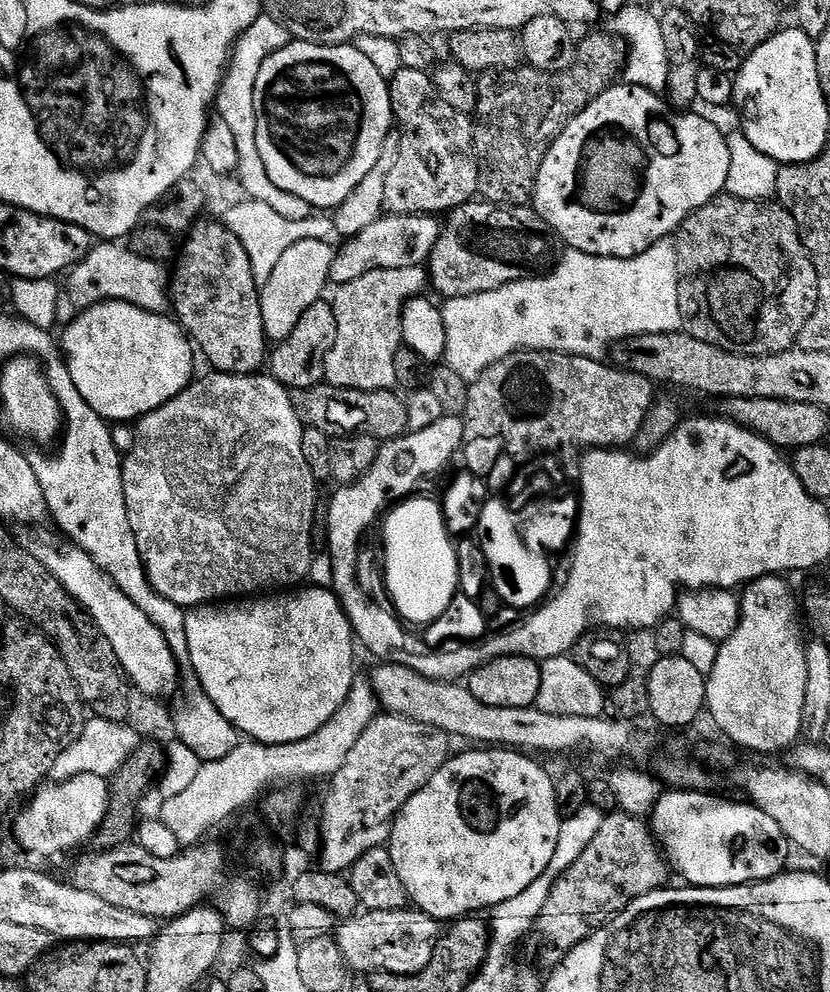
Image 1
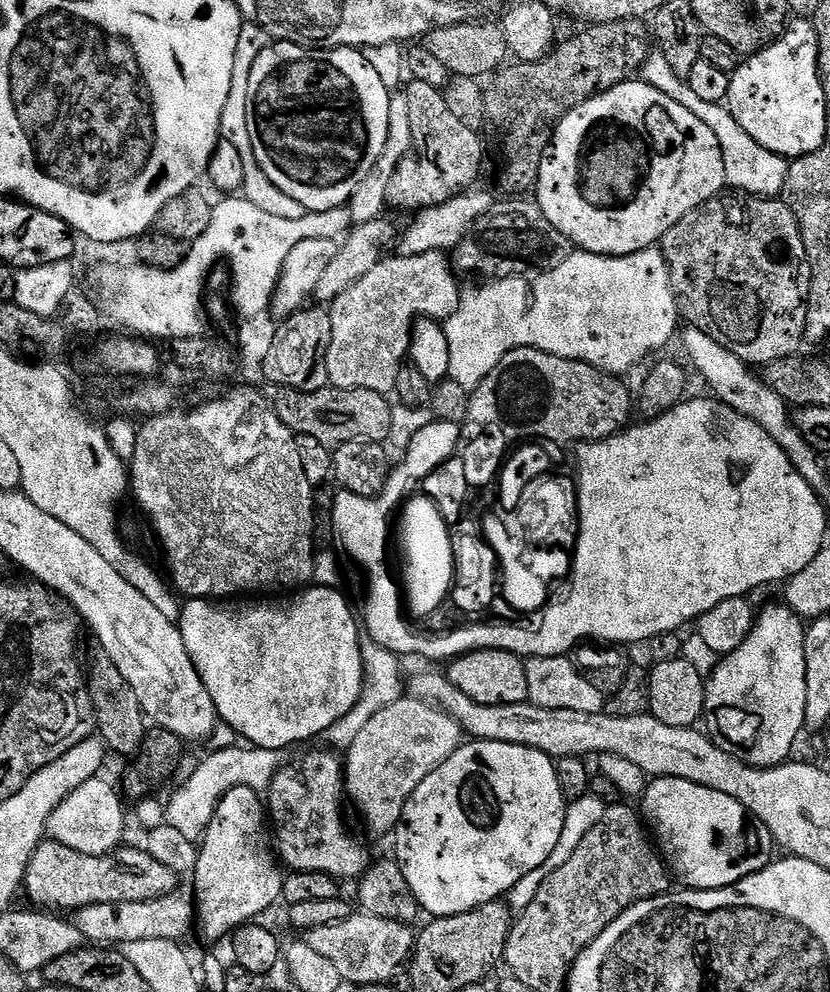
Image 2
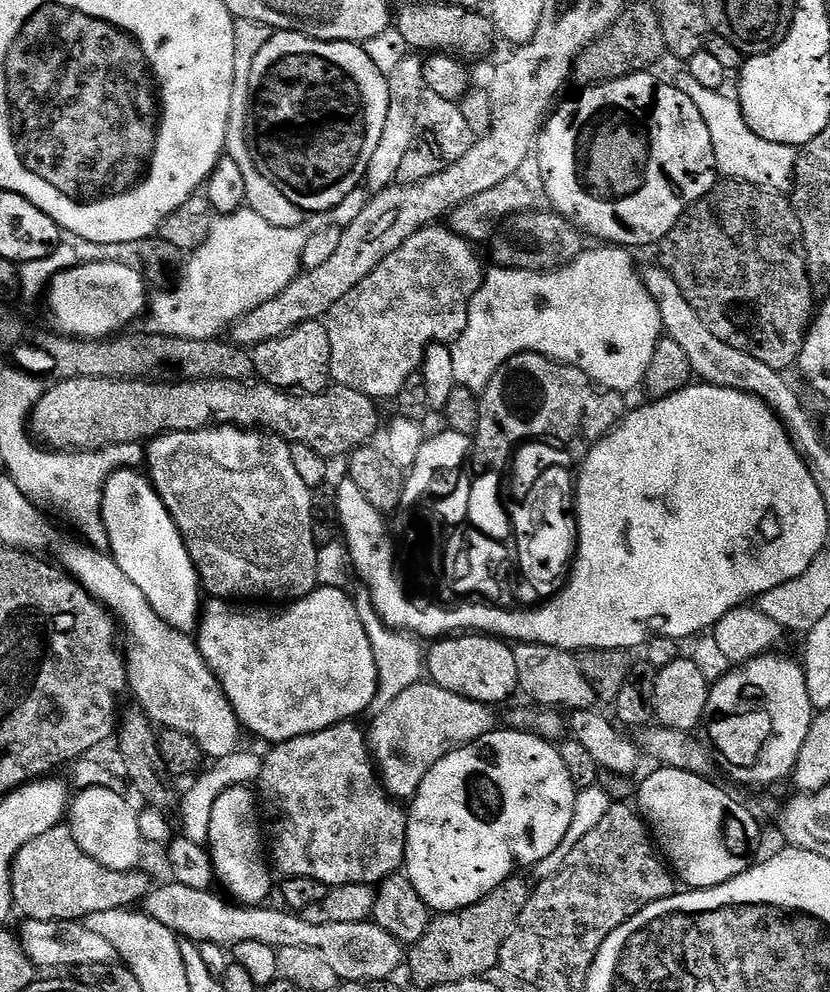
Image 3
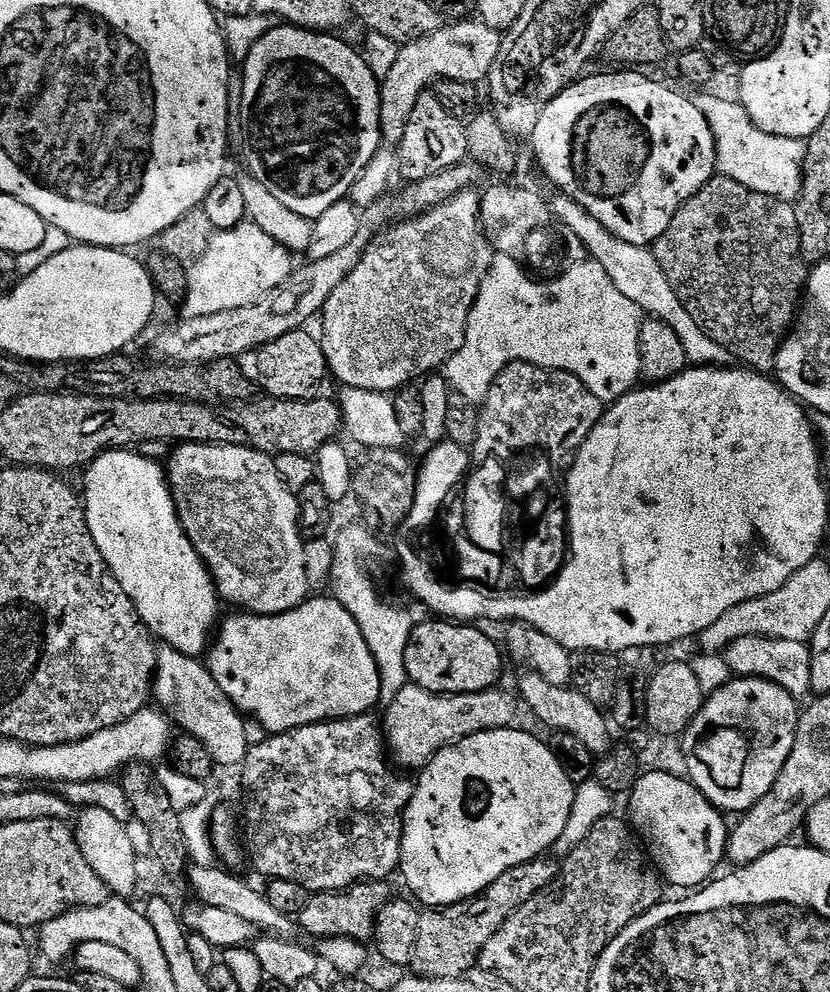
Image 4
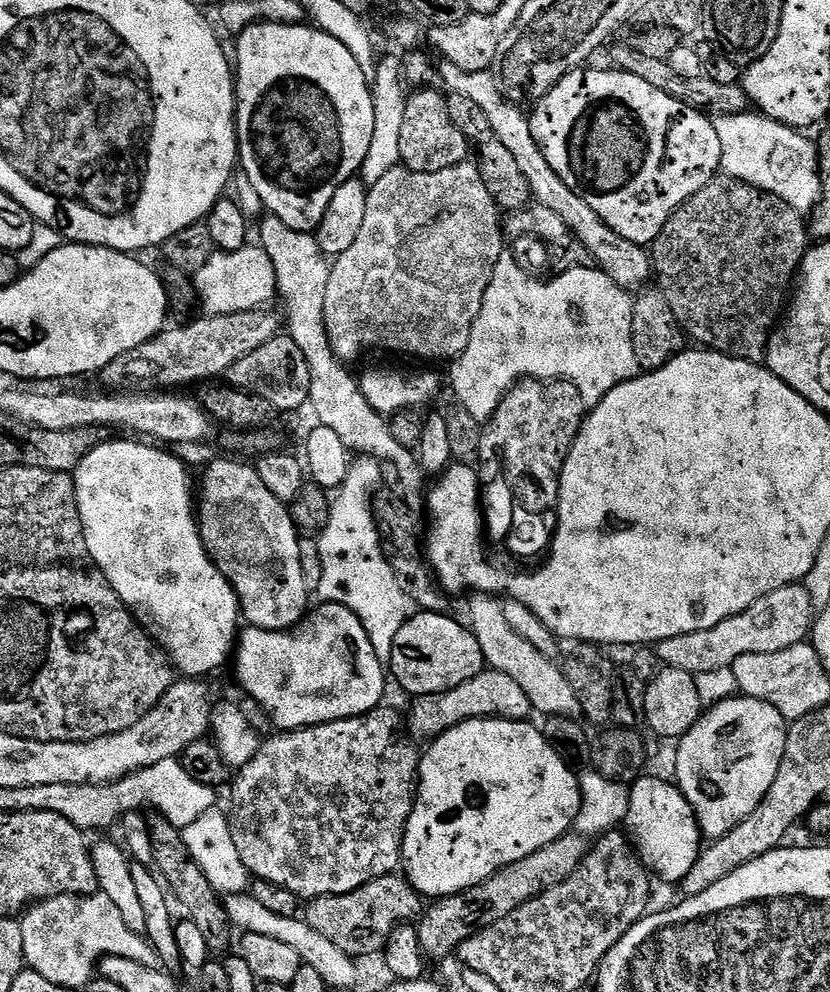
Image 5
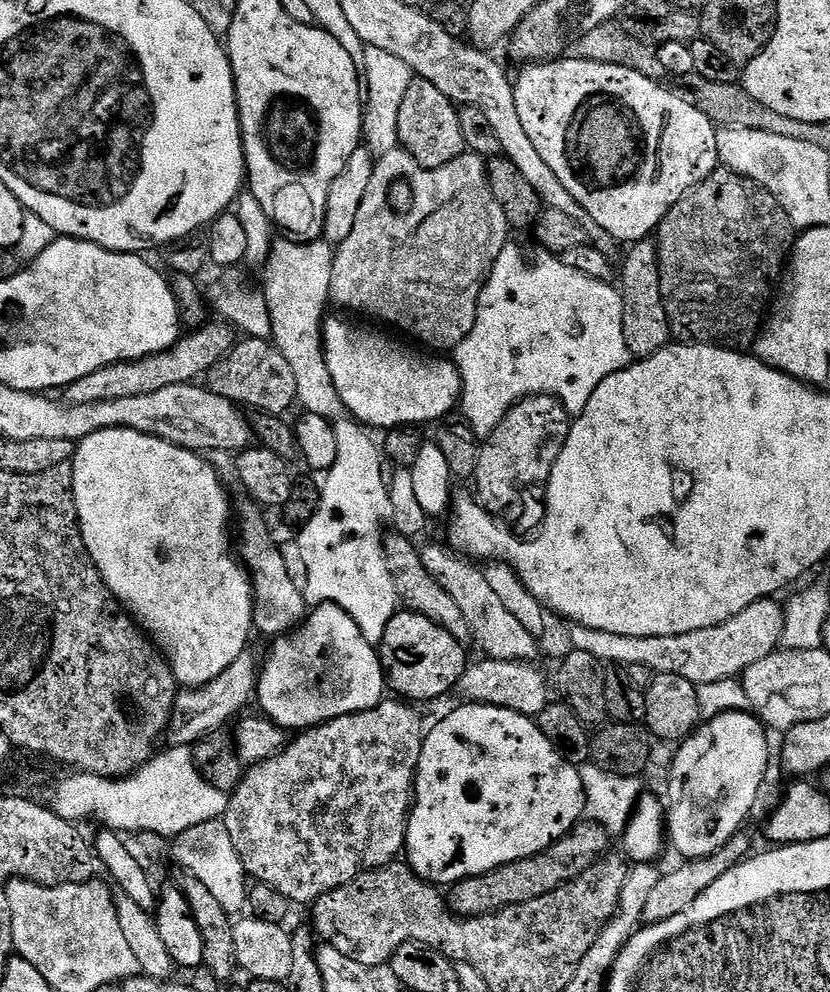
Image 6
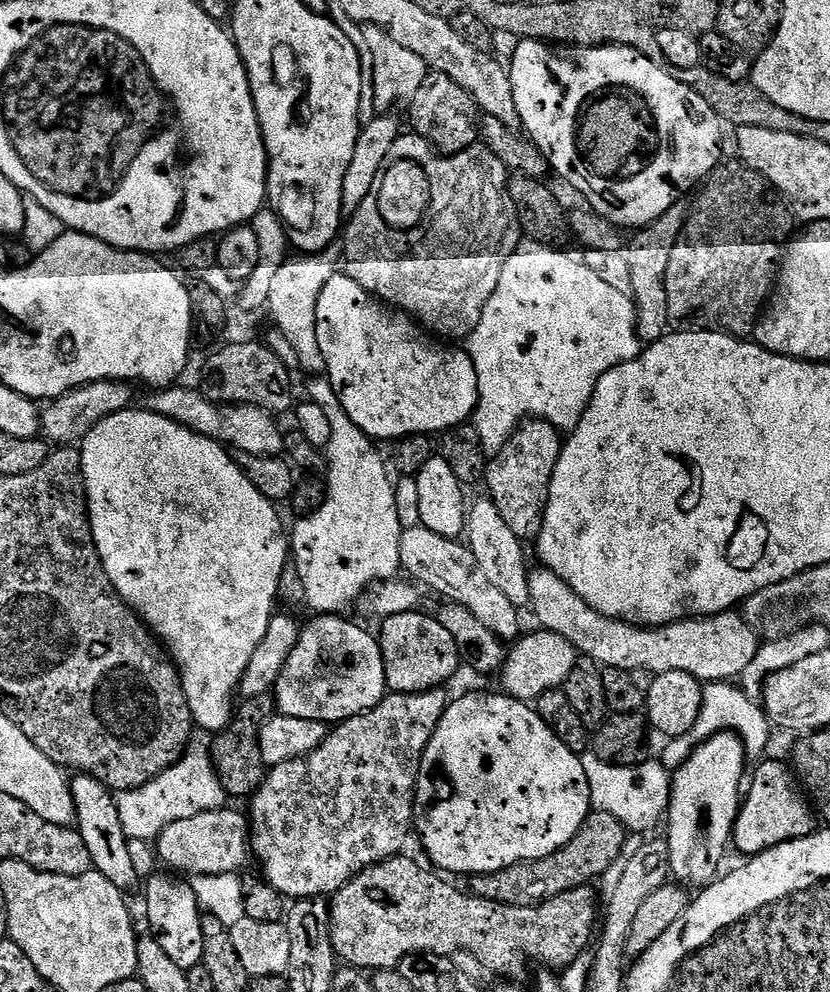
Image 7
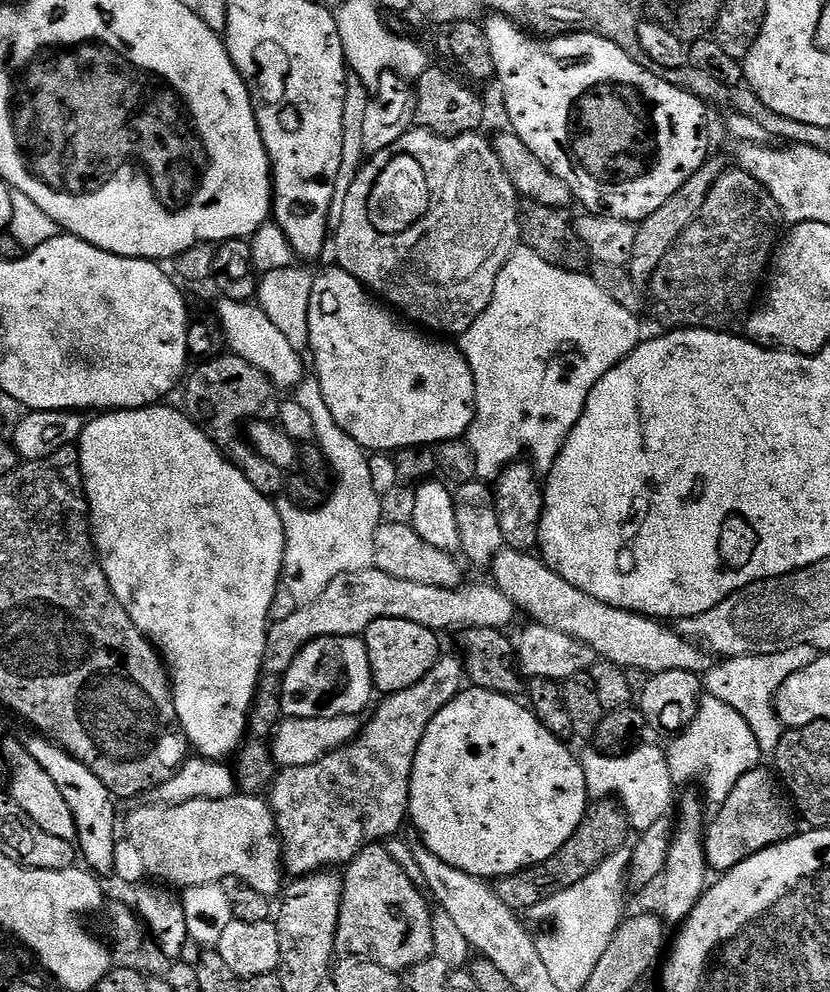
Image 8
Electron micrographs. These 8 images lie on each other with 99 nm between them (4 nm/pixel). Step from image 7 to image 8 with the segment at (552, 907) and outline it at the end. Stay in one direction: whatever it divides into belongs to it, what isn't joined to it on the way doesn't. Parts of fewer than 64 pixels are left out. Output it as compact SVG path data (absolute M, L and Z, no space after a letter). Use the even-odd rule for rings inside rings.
M372 842L361 848L343 869L342 879L344 889L336 931L337 953L369 960L399 974L423 960L433 959L433 909L425 893L399 868L383 843Z

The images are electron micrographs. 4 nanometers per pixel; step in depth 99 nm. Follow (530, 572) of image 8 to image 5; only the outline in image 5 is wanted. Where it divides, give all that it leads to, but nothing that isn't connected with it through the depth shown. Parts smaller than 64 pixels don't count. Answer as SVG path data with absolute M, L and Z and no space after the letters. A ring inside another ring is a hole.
M803 583L788 584L782 590L774 590L774 594L766 594L754 606L742 610L742 614L734 614L718 626L710 626L710 630L698 630L694 634L682 634L678 638L666 638L655 645L654 652L661 661L661 665L670 668L681 668L693 674L710 671L722 671L731 669L732 664L742 654L774 654L778 650L790 650L790 646L798 646L809 639L814 623L814 609L812 599Z

